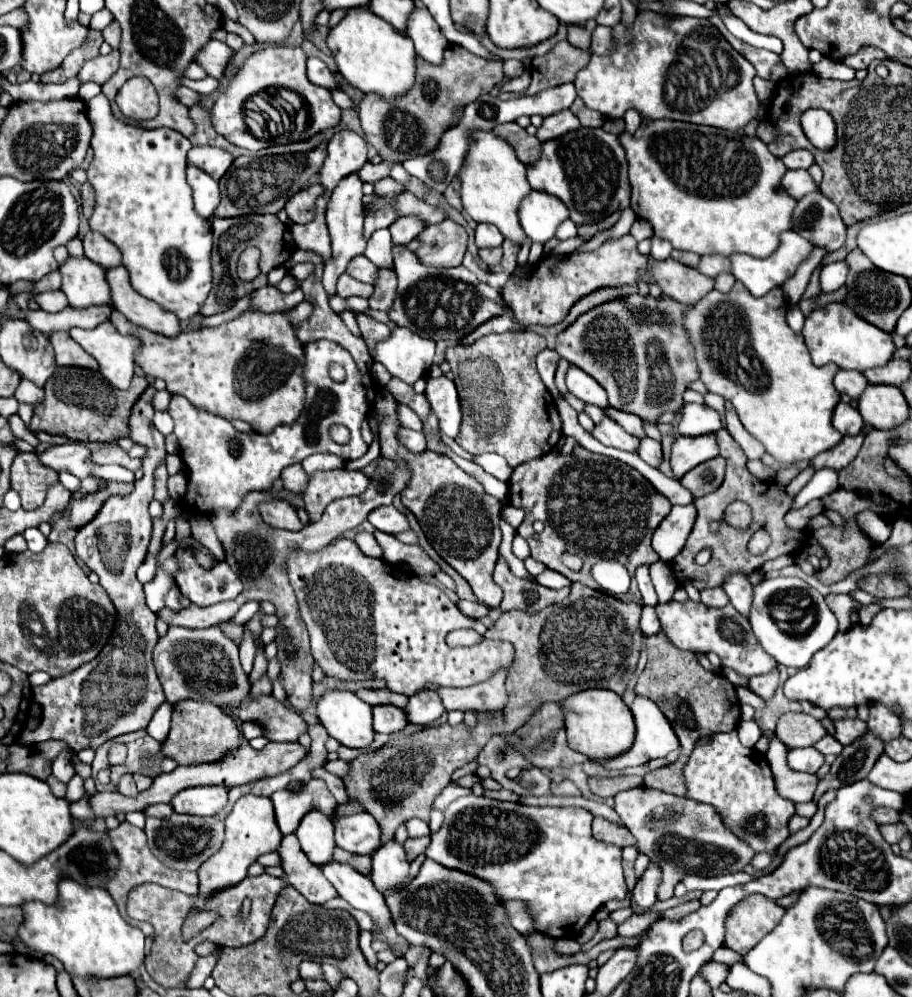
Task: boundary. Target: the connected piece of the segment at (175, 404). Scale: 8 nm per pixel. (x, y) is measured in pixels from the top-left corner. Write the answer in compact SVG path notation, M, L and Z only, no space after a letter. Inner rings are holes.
M316 340L304 346L304 378L306 378L306 406L300 418L292 426L278 426L270 434L242 434L228 420L196 410L186 398L172 396L170 416L174 420L174 434L180 444L180 458L186 466L188 490L182 496L182 504L202 516L212 516L220 508L234 512L242 498L254 490L270 490L272 482L280 478L280 472L304 458L328 452L342 460L362 458L368 444L360 436L362 420L366 420L376 396L378 384L372 378L362 376L350 352L330 340ZM330 364L340 364L346 370L346 380L336 382L330 378ZM344 424L350 430L348 444L336 444L330 438L330 426Z

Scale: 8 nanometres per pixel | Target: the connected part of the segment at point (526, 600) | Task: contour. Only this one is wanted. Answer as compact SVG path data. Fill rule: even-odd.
M500 558L494 570L494 582L504 590L504 600L502 600L502 610L524 610L524 612L540 612L550 604L558 604L568 596L568 588L562 590L550 590L540 586L538 582L532 580L522 580L516 578L510 570L508 564Z

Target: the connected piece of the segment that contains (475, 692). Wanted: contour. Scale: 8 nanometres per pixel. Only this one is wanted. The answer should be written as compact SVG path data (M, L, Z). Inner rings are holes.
M498 670L492 678L468 688L438 688L432 684L428 688L438 690L446 710L494 712L494 710L502 710L508 700L504 678L506 678L506 670Z

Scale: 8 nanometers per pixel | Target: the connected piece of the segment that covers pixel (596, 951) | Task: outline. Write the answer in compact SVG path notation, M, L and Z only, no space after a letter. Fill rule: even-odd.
M530 934L528 936L528 944L532 946L532 954L534 954L534 966L540 974L544 972L552 972L556 968L568 966L568 964L588 964L590 960L597 959L598 955L606 950L617 950L621 947L630 947L634 944L634 938L616 936L609 940L604 940L600 944L596 944L592 950L588 952L578 952L578 954L560 954L554 950L554 938L550 936L542 936L542 934Z

